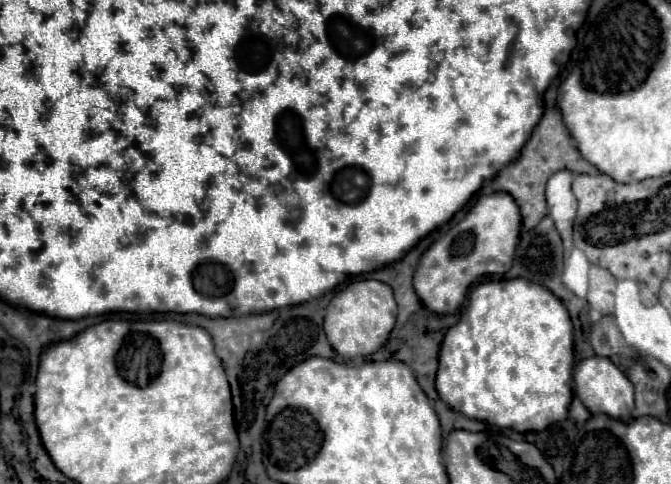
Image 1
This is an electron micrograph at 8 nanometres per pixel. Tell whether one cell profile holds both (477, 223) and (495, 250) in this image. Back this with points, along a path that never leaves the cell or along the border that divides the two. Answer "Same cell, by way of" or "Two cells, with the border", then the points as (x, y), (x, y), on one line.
Same cell, by way of (489, 234)

